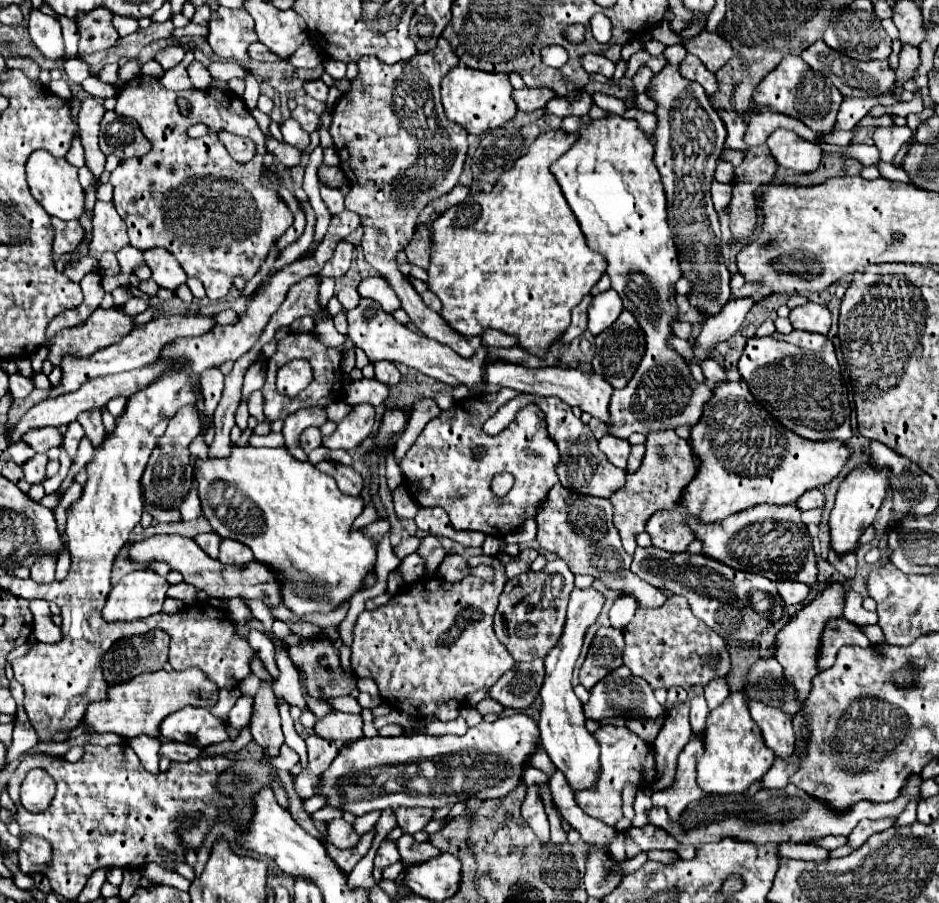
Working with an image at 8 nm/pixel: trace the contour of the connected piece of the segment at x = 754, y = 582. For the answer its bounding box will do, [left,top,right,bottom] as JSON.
[631,547,783,643]

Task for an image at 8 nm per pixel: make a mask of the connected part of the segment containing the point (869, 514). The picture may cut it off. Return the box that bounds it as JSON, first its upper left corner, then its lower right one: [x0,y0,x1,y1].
[829,465,889,557]

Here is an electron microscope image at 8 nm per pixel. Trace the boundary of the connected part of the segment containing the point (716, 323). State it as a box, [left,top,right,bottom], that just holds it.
[693,297,757,363]

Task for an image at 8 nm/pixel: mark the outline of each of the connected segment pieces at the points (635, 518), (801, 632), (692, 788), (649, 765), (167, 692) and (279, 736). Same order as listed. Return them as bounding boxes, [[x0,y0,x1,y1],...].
[[609,431,695,555],[775,583,843,703],[651,737,703,821],[575,725,655,827],[85,669,219,737],[249,681,283,755]]

